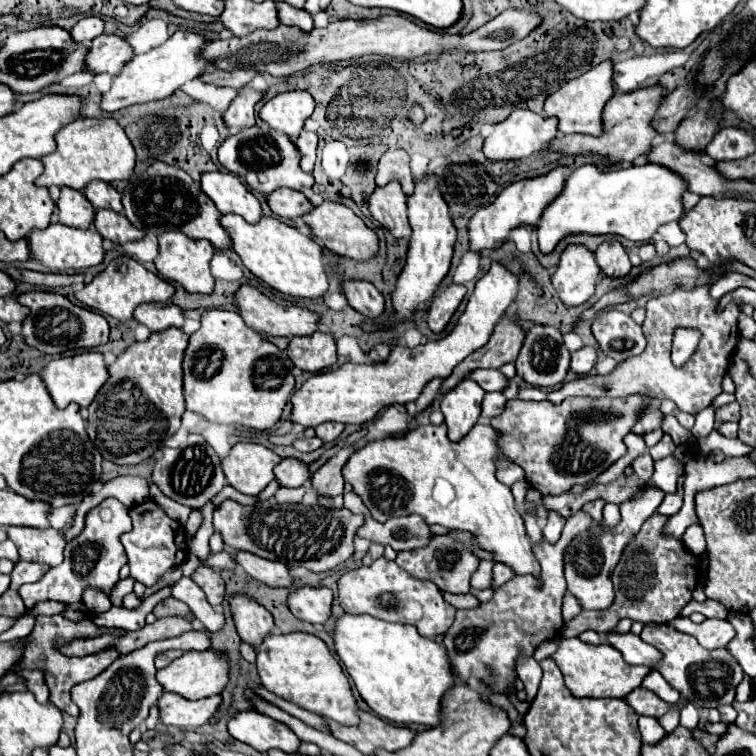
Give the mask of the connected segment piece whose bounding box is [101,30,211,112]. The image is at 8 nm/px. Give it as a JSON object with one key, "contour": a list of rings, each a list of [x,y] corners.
{"contour":[[[179,30],[165,44],[161,44],[161,46],[157,46],[157,48],[145,52],[145,54],[133,56],[123,66],[123,70],[113,78],[111,90],[103,94],[101,110],[117,112],[117,110],[133,106],[133,104],[161,100],[161,98],[167,98],[171,92],[175,92],[179,86],[183,86],[185,82],[199,78],[201,72],[211,68],[211,64],[207,60],[199,58],[201,44],[205,44],[205,42],[207,40],[203,36],[199,36],[199,34]]]}

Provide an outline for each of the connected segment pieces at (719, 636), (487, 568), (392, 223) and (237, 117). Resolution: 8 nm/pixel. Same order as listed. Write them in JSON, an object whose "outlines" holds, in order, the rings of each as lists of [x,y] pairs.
{"outlines":[[[[679,616],[677,620],[669,622],[673,628],[685,634],[691,634],[699,640],[705,648],[719,648],[727,646],[735,638],[735,628],[729,620],[705,620],[703,624],[695,624],[689,618]]],[[[479,554],[479,566],[477,570],[473,572],[471,576],[471,586],[477,588],[477,590],[483,590],[483,588],[491,588],[489,584],[489,578],[491,578],[491,568],[493,568],[493,560],[489,560],[489,556],[483,556]]],[[[389,182],[383,188],[377,188],[369,198],[371,216],[387,228],[395,240],[409,240],[411,226],[407,220],[407,198],[401,192],[401,184]]],[[[243,86],[237,98],[229,104],[227,112],[223,114],[223,120],[229,128],[243,128],[243,126],[255,126],[255,104],[263,98],[263,90],[253,90],[249,86]]]]}

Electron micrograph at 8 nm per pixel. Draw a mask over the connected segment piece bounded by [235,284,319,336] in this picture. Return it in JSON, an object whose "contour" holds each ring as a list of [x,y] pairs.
{"contour":[[[249,284],[237,290],[235,304],[245,324],[271,336],[311,336],[319,324],[319,316],[307,308],[275,304]]]}

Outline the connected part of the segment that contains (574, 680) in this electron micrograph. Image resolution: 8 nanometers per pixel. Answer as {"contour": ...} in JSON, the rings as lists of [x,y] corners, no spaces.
{"contour":[[[561,638],[551,660],[559,666],[565,686],[577,698],[623,698],[641,686],[643,678],[651,672],[649,666],[631,666],[625,664],[621,652],[609,644],[591,646],[579,638]]]}

